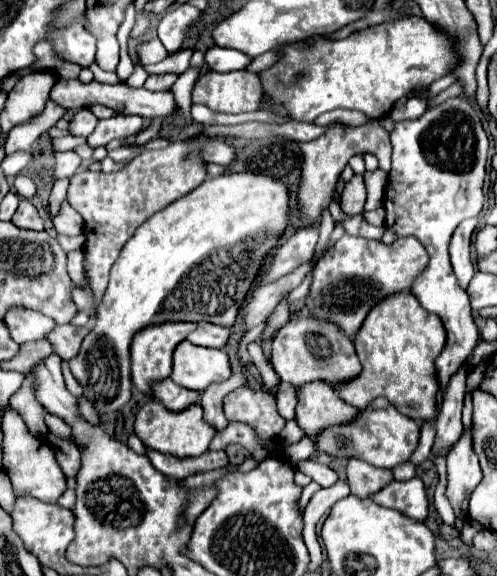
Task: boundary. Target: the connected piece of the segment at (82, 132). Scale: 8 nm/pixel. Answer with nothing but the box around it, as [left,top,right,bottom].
[70,108,98,138]

